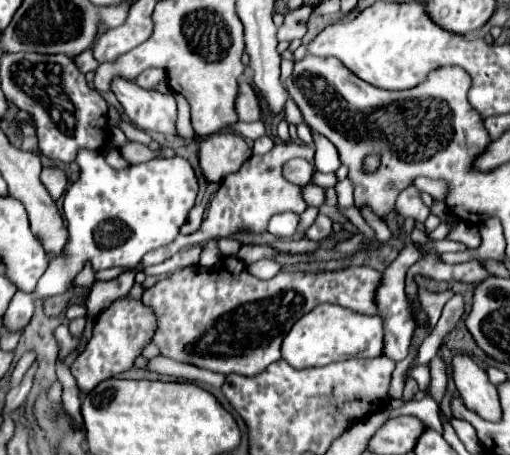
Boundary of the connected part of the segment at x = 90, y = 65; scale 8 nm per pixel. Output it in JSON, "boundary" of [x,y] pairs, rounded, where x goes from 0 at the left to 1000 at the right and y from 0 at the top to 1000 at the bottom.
{"boundary":[[[165,112],[165,121],[153,121],[153,125],[145,130],[145,138],[149,138],[153,152],[161,152],[165,160],[173,160],[173,156],[188,156],[188,147],[192,147],[188,130],[180,125],[180,112]]]}

